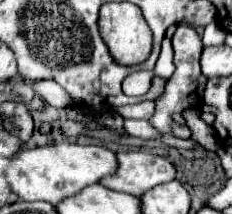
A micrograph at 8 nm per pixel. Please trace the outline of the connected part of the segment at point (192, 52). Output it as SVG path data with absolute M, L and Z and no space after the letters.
M181 23L177 27L177 31L175 31L175 35L173 35L173 51L175 51L175 67L177 69L175 69L173 77L165 83L165 93L163 93L161 99L157 99L157 109L155 109L155 115L151 119L151 125L161 133L171 133L171 119L169 117L173 113L181 113L189 105L199 105L199 101L203 99L205 81L207 81L201 75L201 69L199 69L199 55L203 51L201 37L187 23Z

